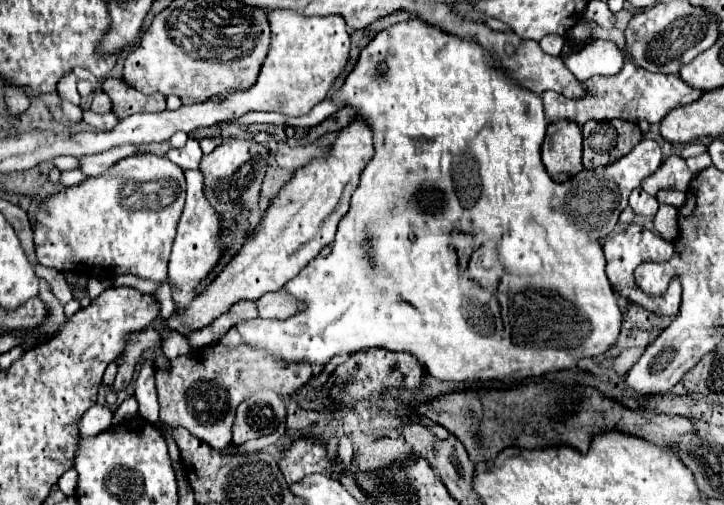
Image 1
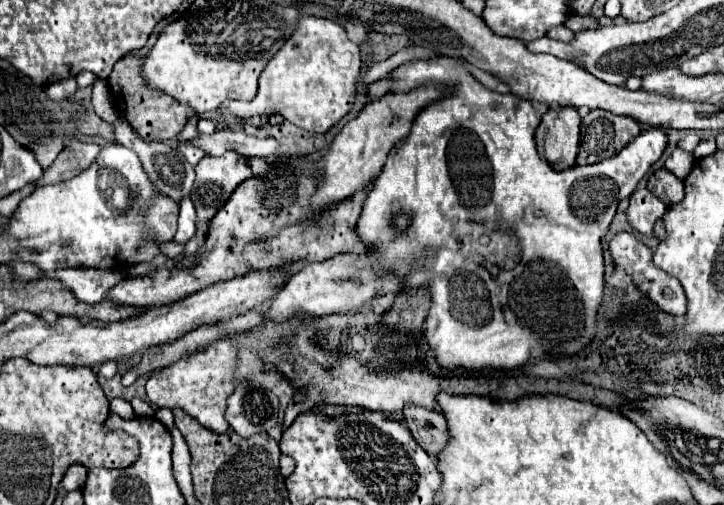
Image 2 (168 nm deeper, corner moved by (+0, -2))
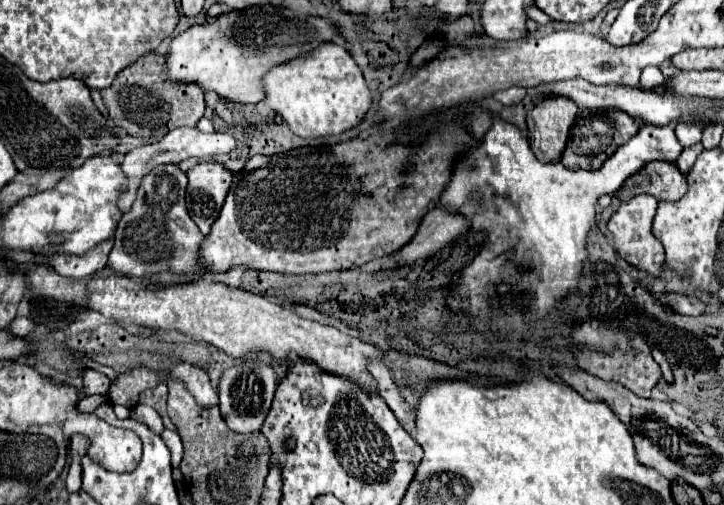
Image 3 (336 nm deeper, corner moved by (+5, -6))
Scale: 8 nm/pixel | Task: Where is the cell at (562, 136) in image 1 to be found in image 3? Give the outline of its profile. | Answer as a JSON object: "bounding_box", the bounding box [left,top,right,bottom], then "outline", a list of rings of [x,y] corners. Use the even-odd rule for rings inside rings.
{"bounding_box":[528,96,578,162],"outline":[[[562,96],[544,98],[532,108],[528,122],[532,122],[534,136],[540,136],[540,148],[536,152],[540,162],[560,160],[576,114],[578,106]]]}

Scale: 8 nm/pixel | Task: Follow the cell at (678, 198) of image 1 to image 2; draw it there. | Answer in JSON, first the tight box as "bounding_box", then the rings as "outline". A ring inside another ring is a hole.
{"bounding_box":[647,168,683,206],"outline":[[[659,168],[649,176],[647,188],[663,200],[665,206],[677,204],[683,198],[683,180],[679,180],[675,174],[671,174],[667,168]]]}

